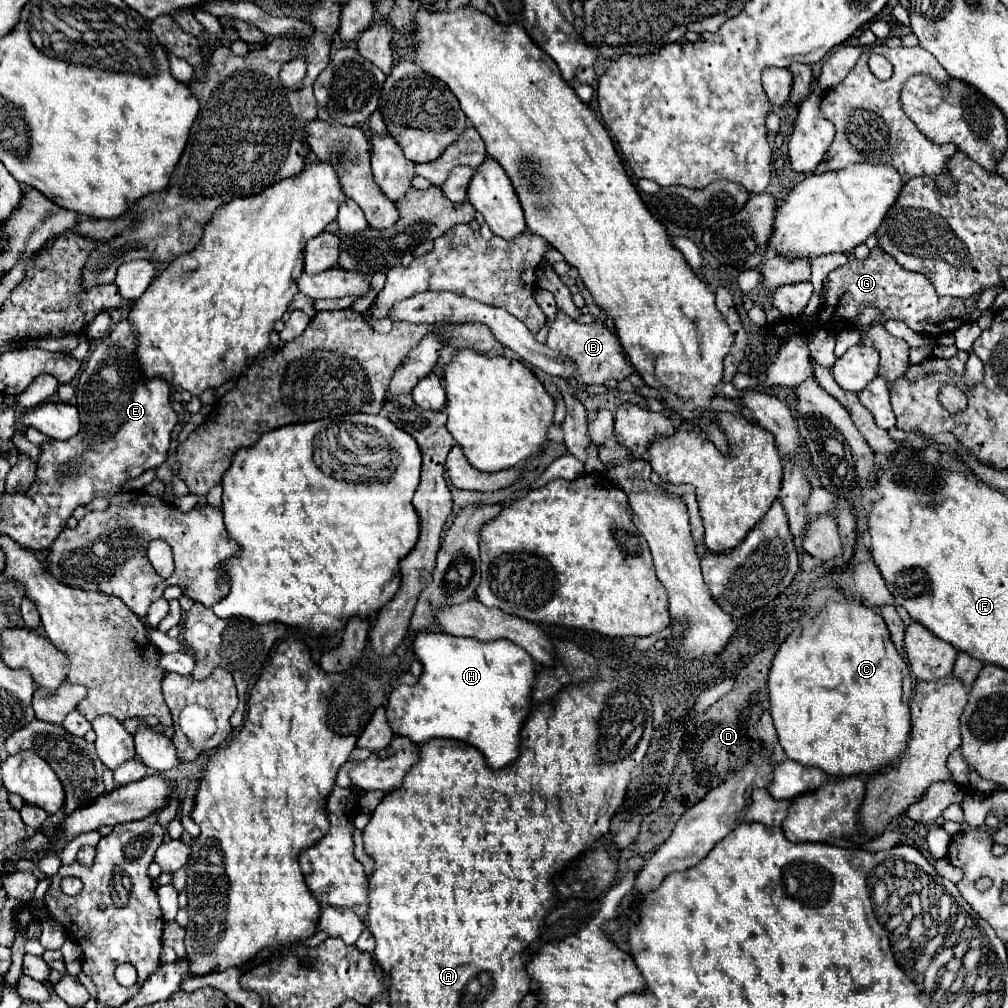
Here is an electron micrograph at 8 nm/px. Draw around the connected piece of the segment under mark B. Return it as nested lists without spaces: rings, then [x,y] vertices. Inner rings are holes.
[[[559,311],[557,319],[549,327],[547,345],[551,349],[557,349],[559,353],[567,355],[569,359],[573,359],[577,363],[577,367],[579,367],[577,381],[587,383],[587,385],[603,385],[609,379],[623,381],[625,377],[629,377],[633,373],[633,365],[627,363],[627,359],[625,359],[625,355],[621,351],[621,343],[617,339],[613,323],[607,325],[607,323],[593,321],[589,325],[583,325],[579,321],[569,319],[563,311]]]

